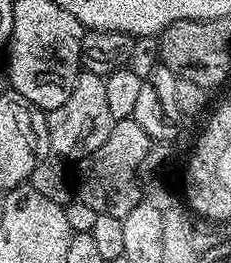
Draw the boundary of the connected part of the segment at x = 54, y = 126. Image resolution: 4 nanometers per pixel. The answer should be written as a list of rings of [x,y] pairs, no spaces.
[[[81,69],[76,77],[74,88],[66,101],[53,110],[47,111],[48,146],[55,157],[60,160],[79,160],[90,156],[94,148],[100,147],[110,136],[114,119],[110,116],[110,107],[106,101],[106,84],[94,72]]]

